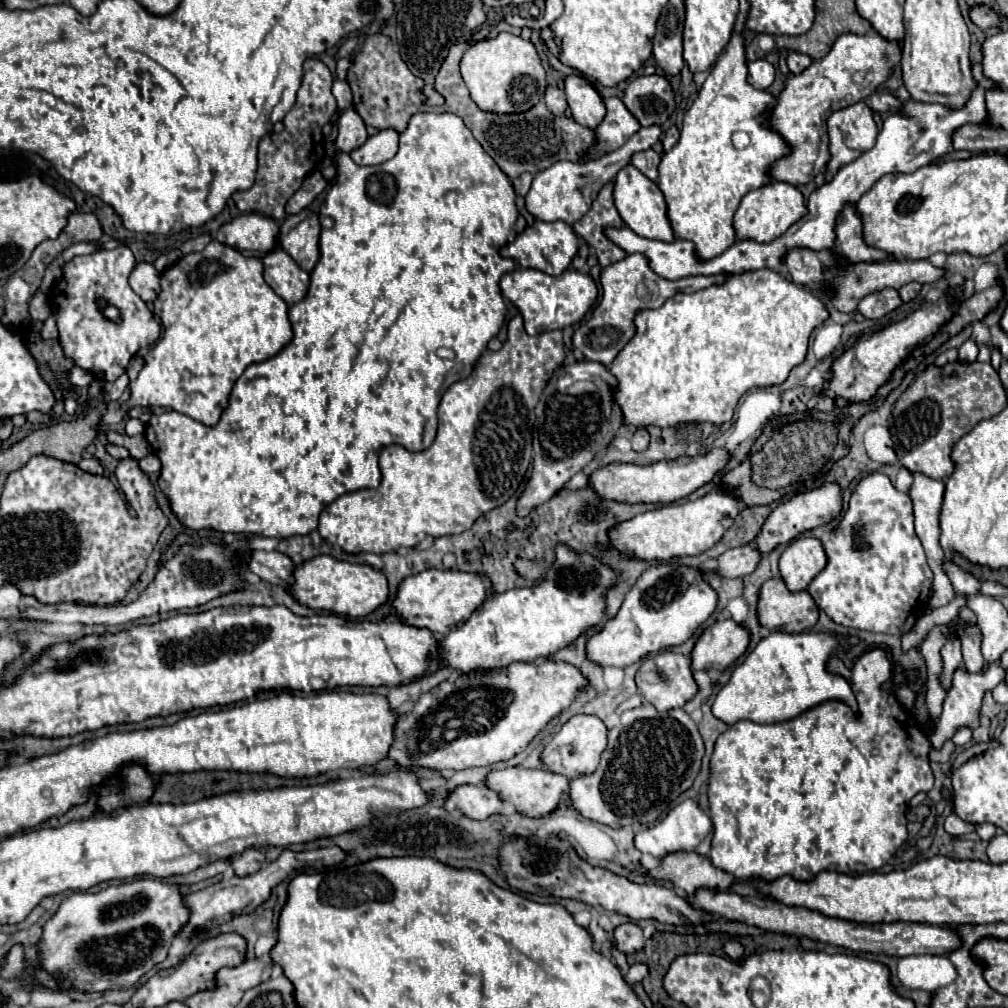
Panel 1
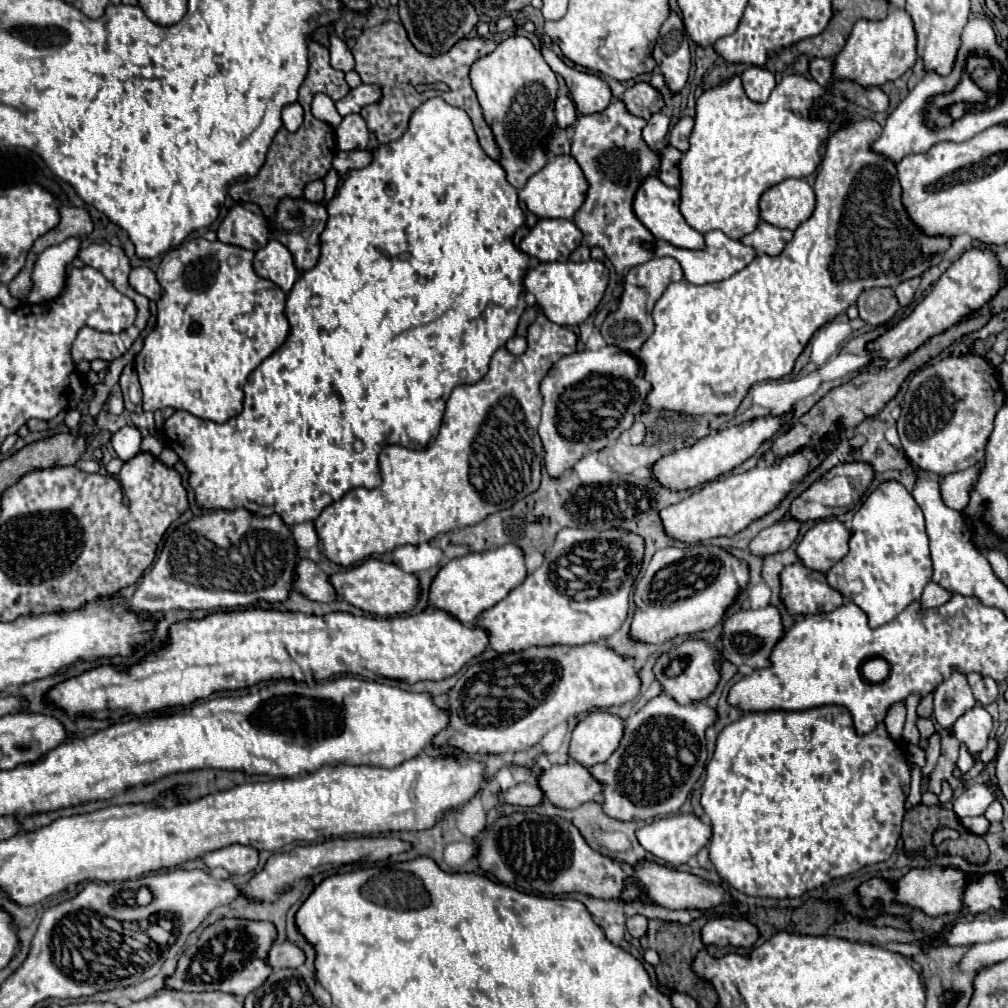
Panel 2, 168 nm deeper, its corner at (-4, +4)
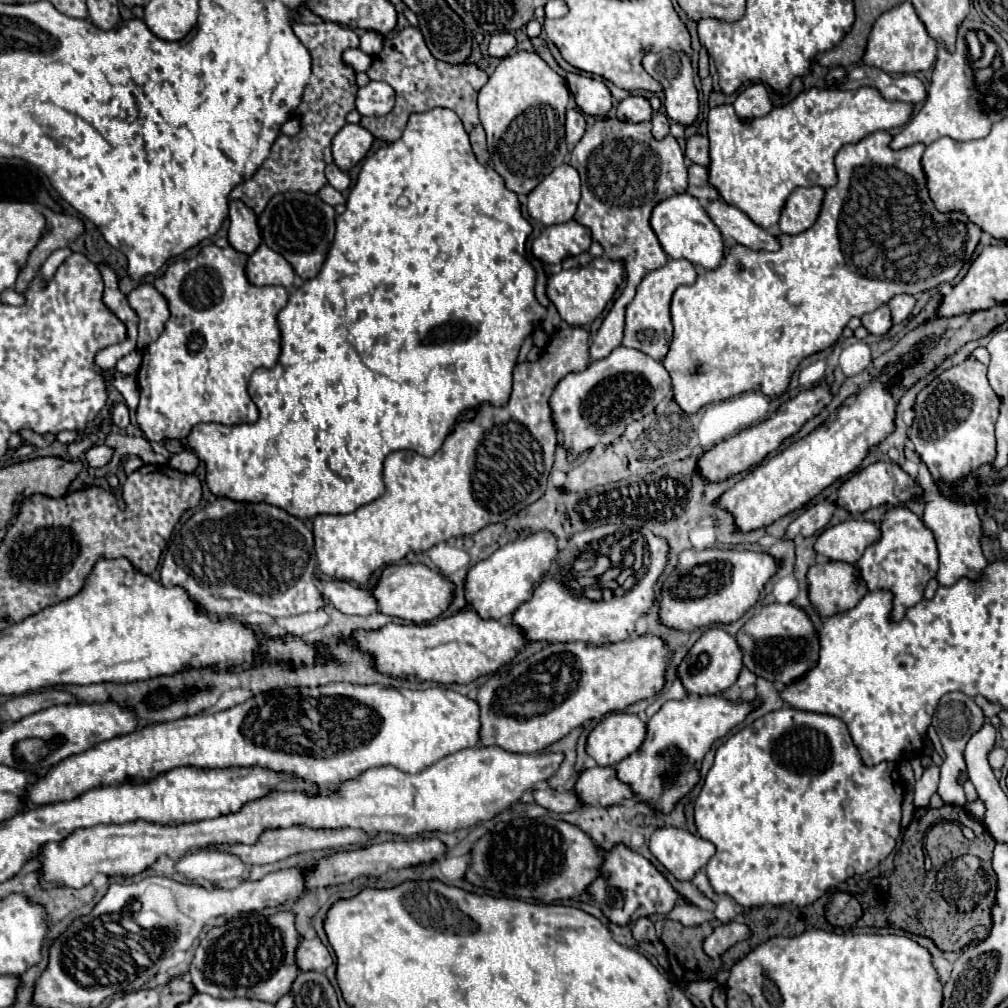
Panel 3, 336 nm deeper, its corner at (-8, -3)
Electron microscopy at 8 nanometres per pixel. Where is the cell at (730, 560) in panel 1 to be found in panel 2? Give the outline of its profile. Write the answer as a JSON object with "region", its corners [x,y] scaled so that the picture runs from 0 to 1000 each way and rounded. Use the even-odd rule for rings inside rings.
{"region":[[[778,514],[778,516],[774,516],[774,520],[768,520],[764,524],[758,524],[752,532],[748,532],[744,536],[744,540],[742,540],[742,546],[748,552],[754,552],[754,554],[760,554],[760,552],[778,548],[790,536],[792,526],[794,526],[794,518],[792,516]]]}

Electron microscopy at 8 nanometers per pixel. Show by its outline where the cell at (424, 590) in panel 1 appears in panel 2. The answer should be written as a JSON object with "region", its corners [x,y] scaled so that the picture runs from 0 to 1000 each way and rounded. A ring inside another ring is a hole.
{"region":[[[502,540],[492,546],[482,546],[476,550],[462,550],[440,560],[431,571],[425,587],[425,597],[429,603],[450,611],[460,621],[466,621],[476,607],[488,603],[496,597],[508,583],[518,579],[522,573],[520,550],[510,540]]]}

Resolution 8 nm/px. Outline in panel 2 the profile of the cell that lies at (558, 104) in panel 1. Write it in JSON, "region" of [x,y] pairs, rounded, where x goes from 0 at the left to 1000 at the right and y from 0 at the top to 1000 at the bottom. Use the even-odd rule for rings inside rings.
{"region":[[[554,95],[552,97],[550,111],[552,111],[552,121],[554,121],[556,127],[565,127],[571,119],[571,105],[563,95]]]}

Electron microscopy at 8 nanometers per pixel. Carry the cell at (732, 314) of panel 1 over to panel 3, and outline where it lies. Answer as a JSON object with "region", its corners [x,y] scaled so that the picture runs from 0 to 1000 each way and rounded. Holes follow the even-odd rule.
{"region":[[[869,130],[861,136],[857,136],[855,140],[847,142],[847,144],[839,144],[833,148],[833,152],[829,154],[829,170],[831,170],[831,182],[827,186],[823,186],[819,189],[817,195],[817,203],[813,209],[812,219],[802,227],[796,229],[792,233],[770,233],[774,247],[770,251],[764,249],[746,249],[734,241],[730,241],[718,255],[716,263],[708,269],[698,269],[696,273],[692,273],[688,283],[683,285],[673,285],[669,295],[667,295],[667,322],[669,322],[669,336],[665,342],[665,348],[661,352],[661,356],[657,358],[661,368],[667,374],[667,388],[669,388],[669,396],[671,400],[677,404],[679,410],[690,410],[694,404],[708,400],[708,398],[720,398],[728,392],[734,392],[738,388],[754,388],[758,392],[772,392],[776,390],[782,380],[786,370],[790,368],[790,364],[794,362],[796,356],[800,356],[806,350],[812,350],[823,342],[827,342],[831,338],[831,334],[835,332],[839,320],[843,318],[843,314],[853,314],[861,309],[867,309],[869,305],[881,301],[881,297],[885,297],[891,291],[899,291],[899,293],[909,293],[913,289],[923,289],[927,285],[931,285],[933,281],[944,279],[952,267],[964,257],[966,247],[972,239],[974,227],[964,221],[954,209],[931,209],[927,199],[921,193],[921,186],[919,186],[919,174],[915,168],[915,152],[917,152],[917,144],[909,142],[903,144],[899,148],[891,148],[887,150],[883,146],[885,134],[881,130]]]}

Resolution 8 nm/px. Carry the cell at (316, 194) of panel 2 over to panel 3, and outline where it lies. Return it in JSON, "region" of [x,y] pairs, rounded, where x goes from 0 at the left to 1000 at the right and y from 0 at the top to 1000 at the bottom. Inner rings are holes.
{"region":[[[321,184],[317,189],[315,189],[315,195],[321,199],[321,201],[325,201],[325,203],[341,203],[343,201],[343,195],[337,191],[337,189],[333,189],[331,186],[327,186],[327,184]]]}

